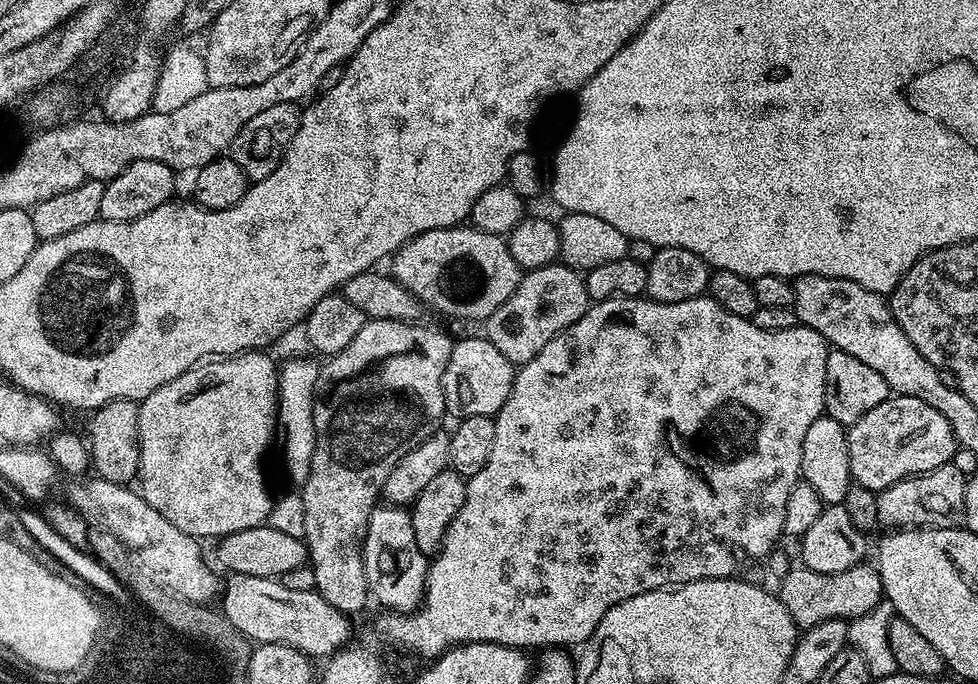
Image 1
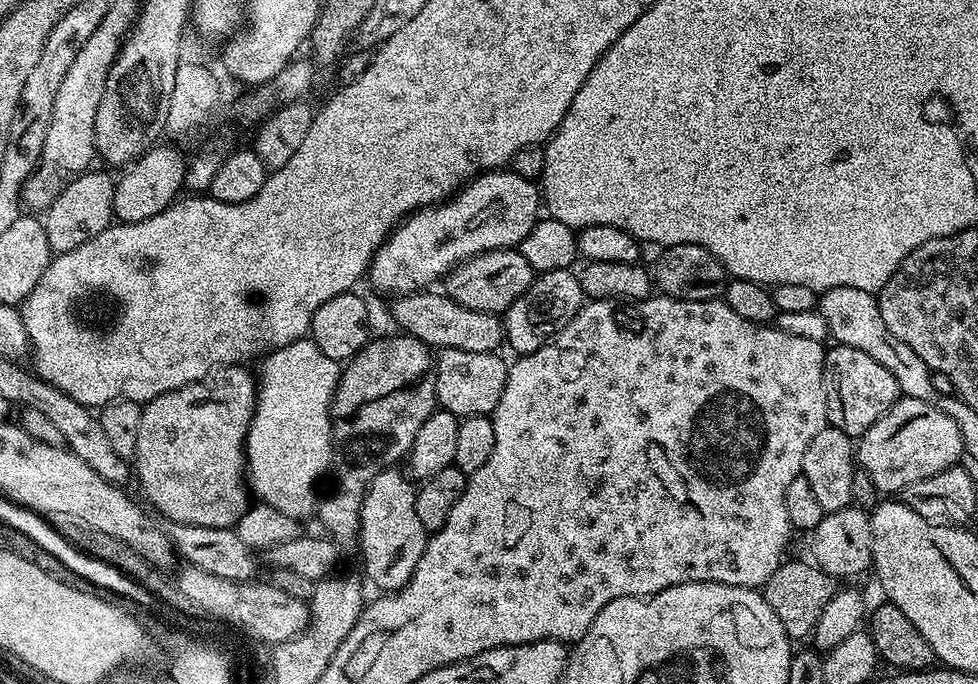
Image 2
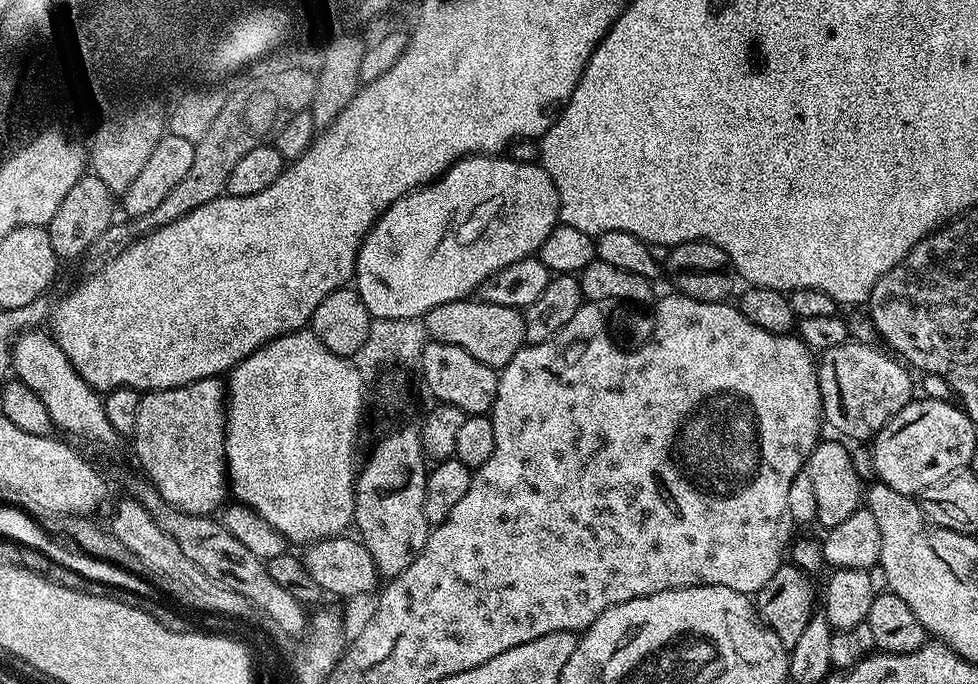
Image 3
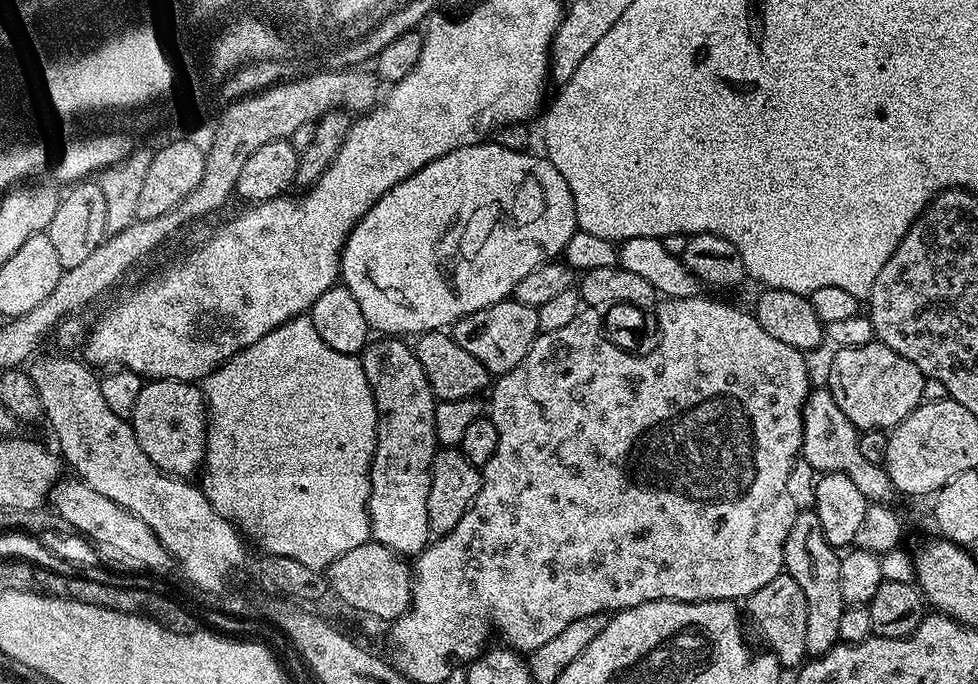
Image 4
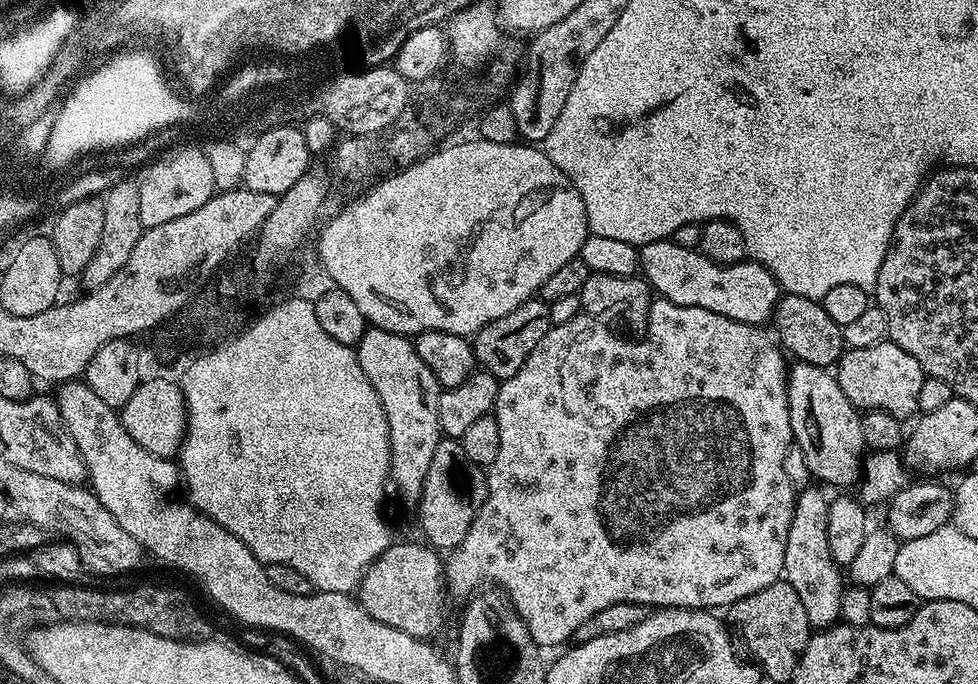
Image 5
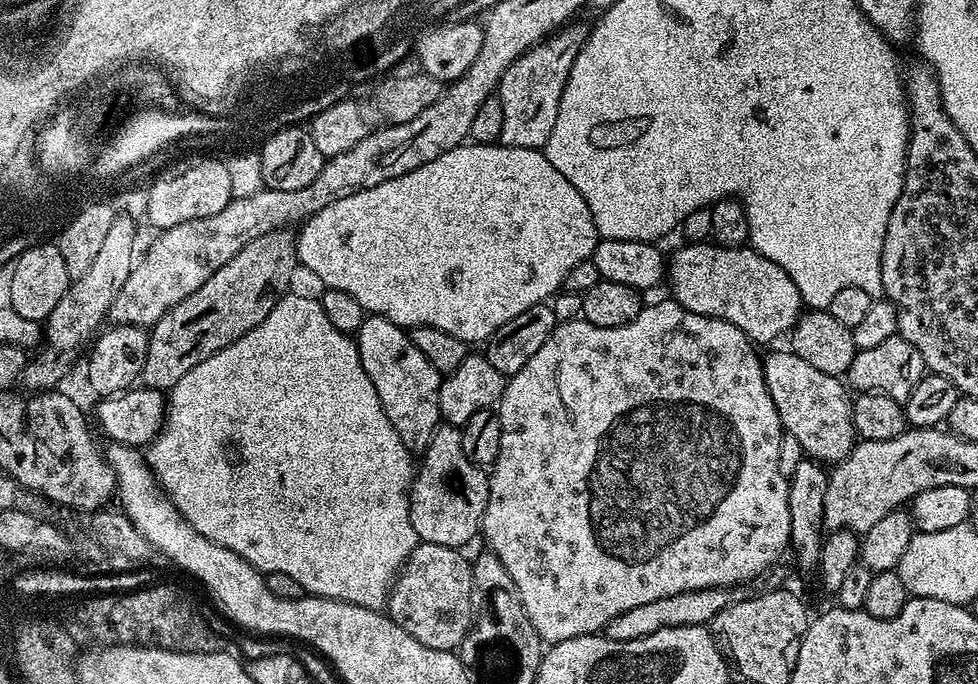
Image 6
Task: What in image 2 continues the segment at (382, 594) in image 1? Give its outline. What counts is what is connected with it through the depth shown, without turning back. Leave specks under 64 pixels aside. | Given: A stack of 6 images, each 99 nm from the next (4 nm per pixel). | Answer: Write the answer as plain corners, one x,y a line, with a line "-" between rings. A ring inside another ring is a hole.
393,466
372,479
360,503
360,552
364,555
363,575
373,580
385,593
394,592
412,581
418,562
428,544
429,533
418,519
417,485
-
408,480
409,481
408,481
-
412,483
412,484
411,484

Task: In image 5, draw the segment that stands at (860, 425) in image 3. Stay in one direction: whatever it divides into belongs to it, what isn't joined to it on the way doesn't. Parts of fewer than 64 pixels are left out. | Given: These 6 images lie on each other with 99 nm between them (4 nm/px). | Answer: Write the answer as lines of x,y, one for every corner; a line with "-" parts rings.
889,339
874,346
848,348
834,366
834,375
838,386
842,386
842,394
850,398
857,410
884,411
901,422
907,421
907,416
917,415
918,390
922,390
926,373
914,354
906,354
902,346

